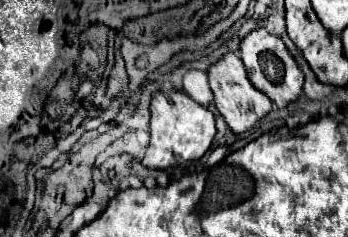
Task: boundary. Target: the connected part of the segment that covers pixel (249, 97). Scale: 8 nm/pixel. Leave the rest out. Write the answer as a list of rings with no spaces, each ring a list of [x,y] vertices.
[[[227,54],[221,62],[217,62],[217,64],[211,66],[211,70],[209,70],[209,84],[211,84],[211,90],[215,94],[217,110],[225,118],[225,122],[231,128],[233,134],[247,132],[261,118],[265,118],[271,112],[271,108],[273,108],[273,102],[269,102],[269,98],[265,94],[261,94],[249,82],[245,66],[243,66],[243,62],[241,62],[241,58],[237,54]]]

